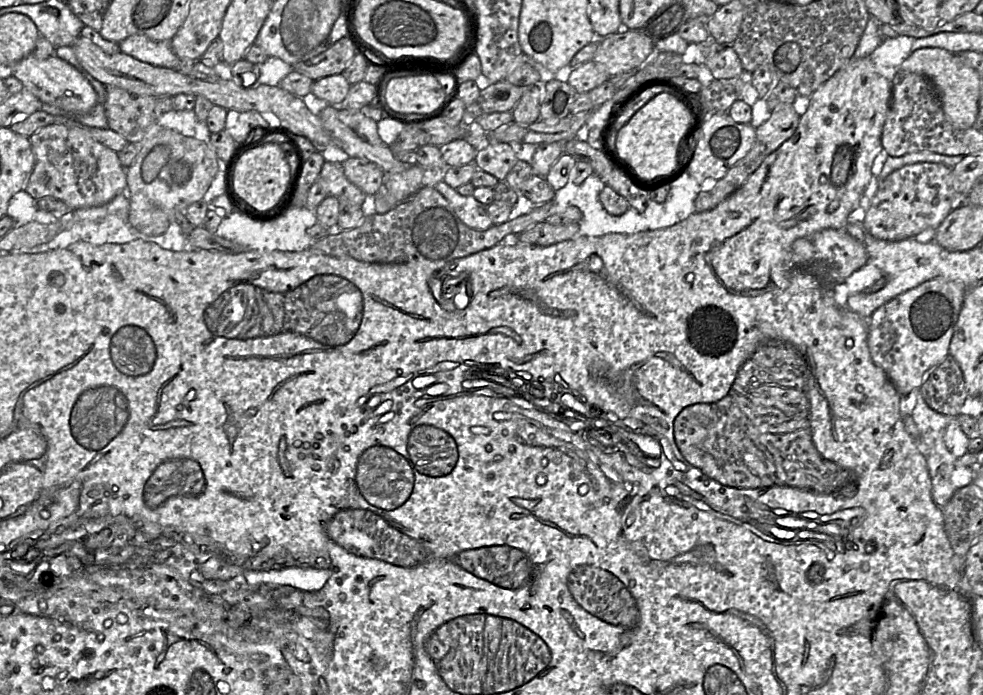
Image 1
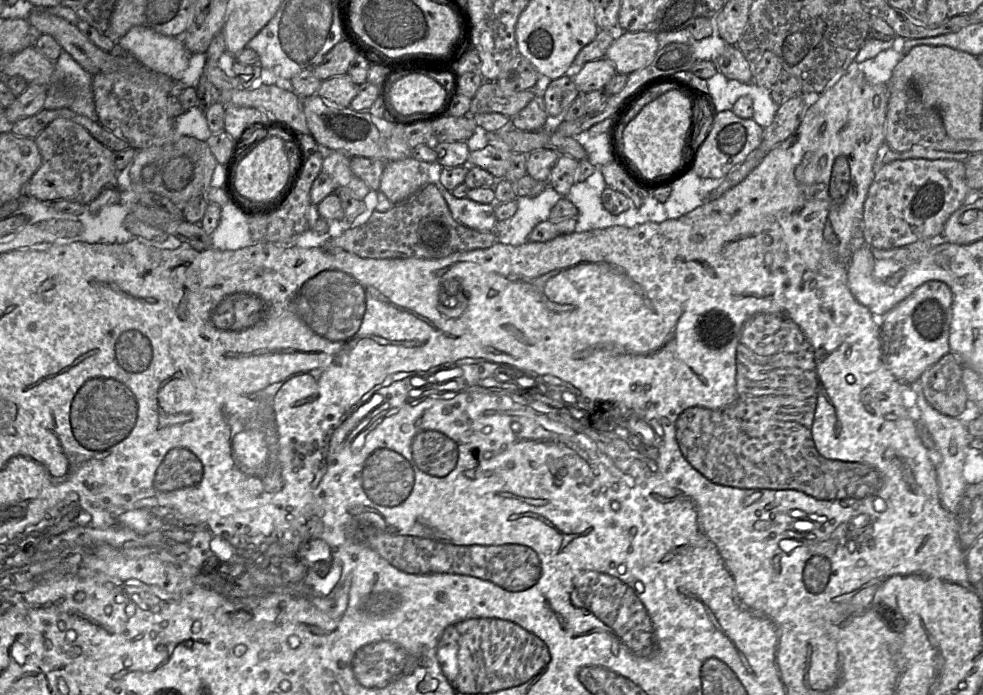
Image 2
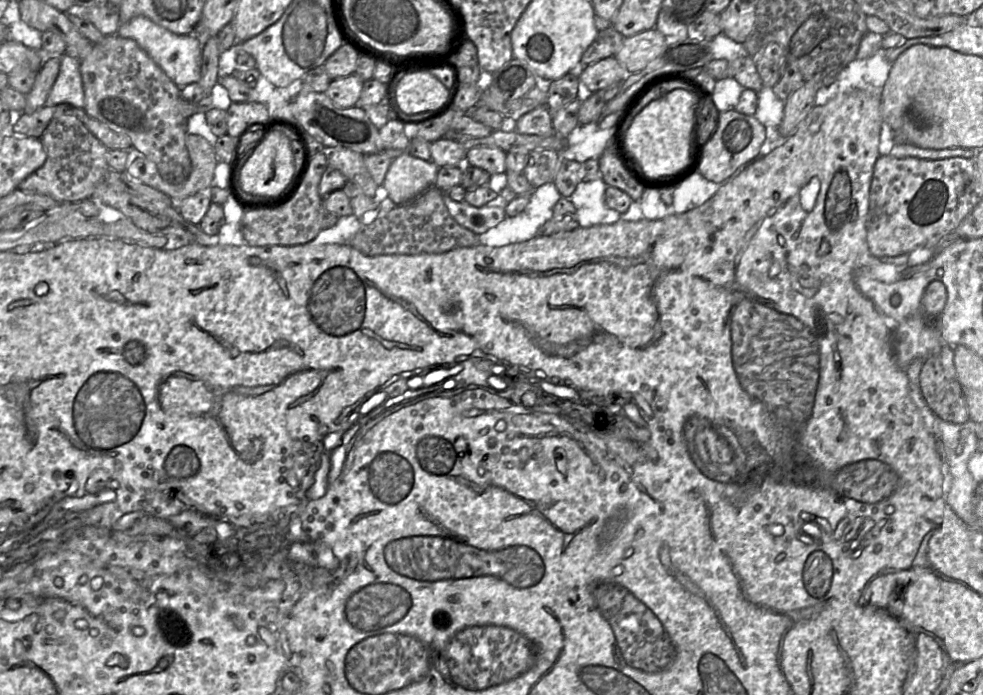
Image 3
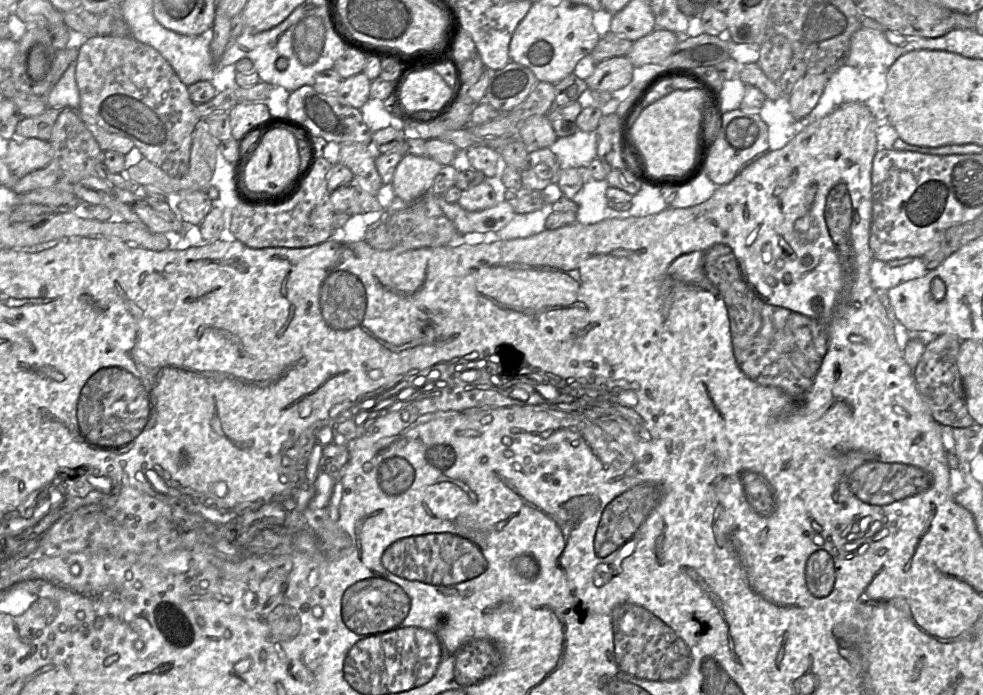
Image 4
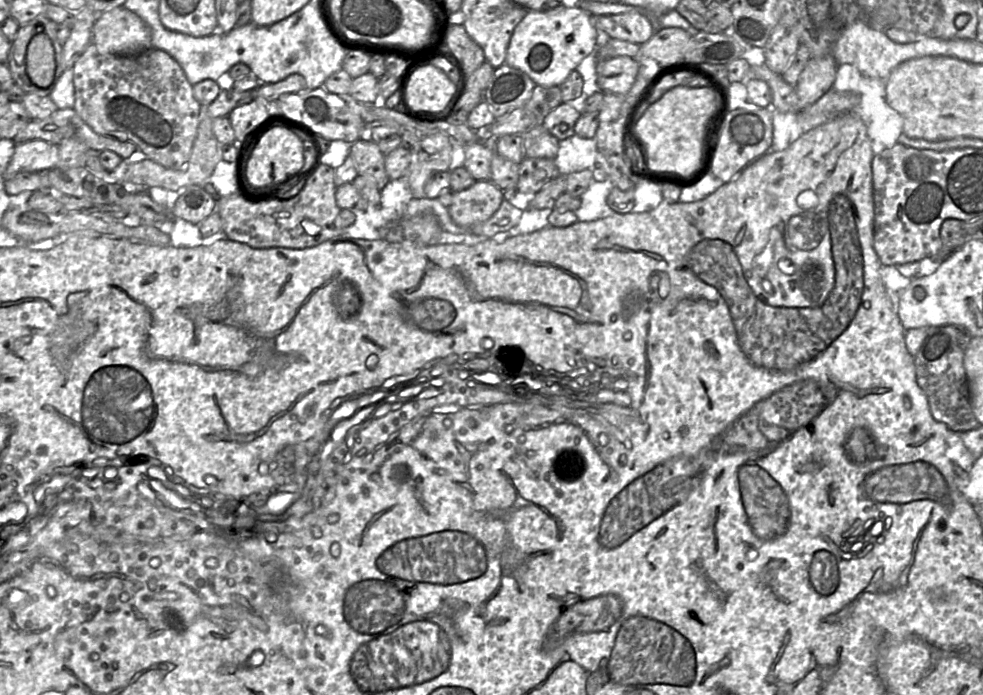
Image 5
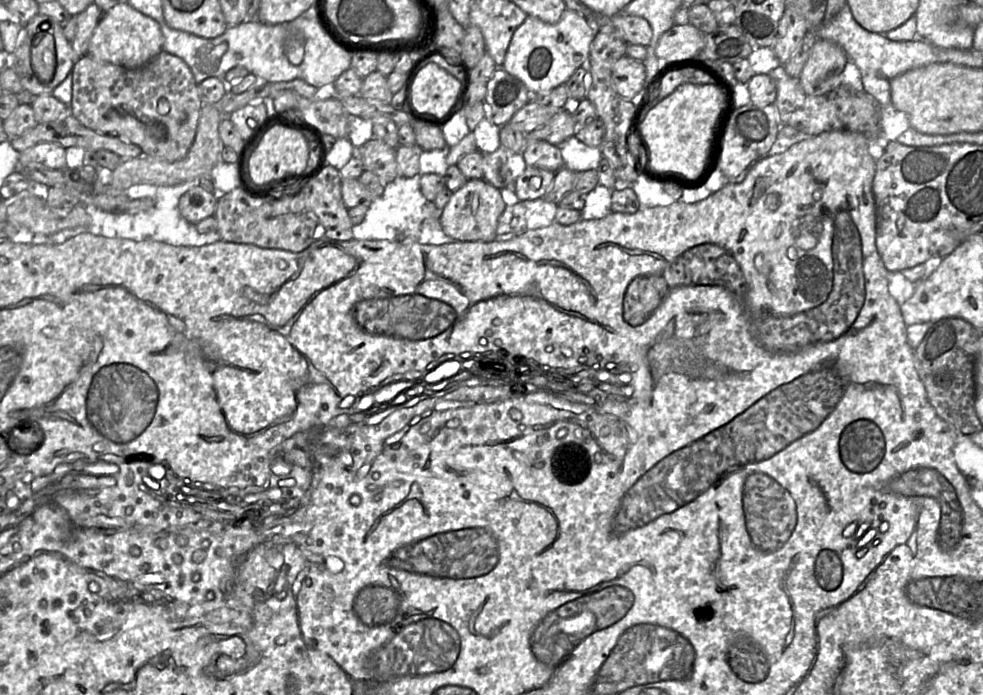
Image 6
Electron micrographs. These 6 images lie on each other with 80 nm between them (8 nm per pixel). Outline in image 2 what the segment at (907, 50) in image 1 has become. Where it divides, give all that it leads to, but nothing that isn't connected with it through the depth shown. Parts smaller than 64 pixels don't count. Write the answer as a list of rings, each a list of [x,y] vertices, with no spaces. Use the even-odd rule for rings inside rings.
[[[894,37],[894,44],[891,48],[861,63],[853,61],[847,71],[860,71],[864,79],[872,85],[887,84],[894,68],[904,56],[901,53],[904,41],[904,38]]]

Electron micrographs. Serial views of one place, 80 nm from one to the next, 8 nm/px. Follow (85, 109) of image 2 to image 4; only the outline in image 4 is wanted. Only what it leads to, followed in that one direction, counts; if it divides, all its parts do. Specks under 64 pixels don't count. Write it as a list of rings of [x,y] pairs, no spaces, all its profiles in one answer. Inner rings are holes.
[[[76,61],[69,65],[59,81],[45,95],[48,107],[79,108],[80,94],[75,73]]]

